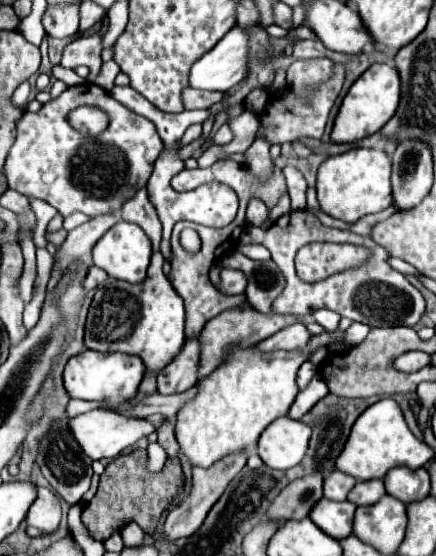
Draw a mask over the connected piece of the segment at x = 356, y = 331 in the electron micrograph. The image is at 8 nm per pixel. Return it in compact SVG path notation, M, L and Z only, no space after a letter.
M352 323L346 331L344 331L344 345L358 345L366 335L368 335L370 327L364 323Z

